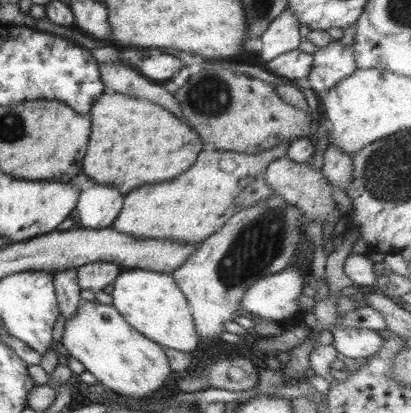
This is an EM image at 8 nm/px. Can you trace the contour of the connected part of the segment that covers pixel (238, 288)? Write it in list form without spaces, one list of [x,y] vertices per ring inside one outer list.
[[[272,195],[264,202],[256,206],[236,212],[226,221],[226,225],[204,239],[198,244],[198,249],[182,263],[178,269],[172,271],[171,276],[178,284],[180,291],[188,300],[188,307],[194,320],[194,327],[200,337],[200,344],[210,343],[214,339],[220,338],[220,333],[224,331],[224,323],[236,319],[242,311],[242,298],[249,287],[252,287],[258,279],[272,275],[286,269],[291,263],[291,259],[297,254],[300,245],[301,230],[300,219],[304,214],[296,207],[287,205],[280,195]]]

